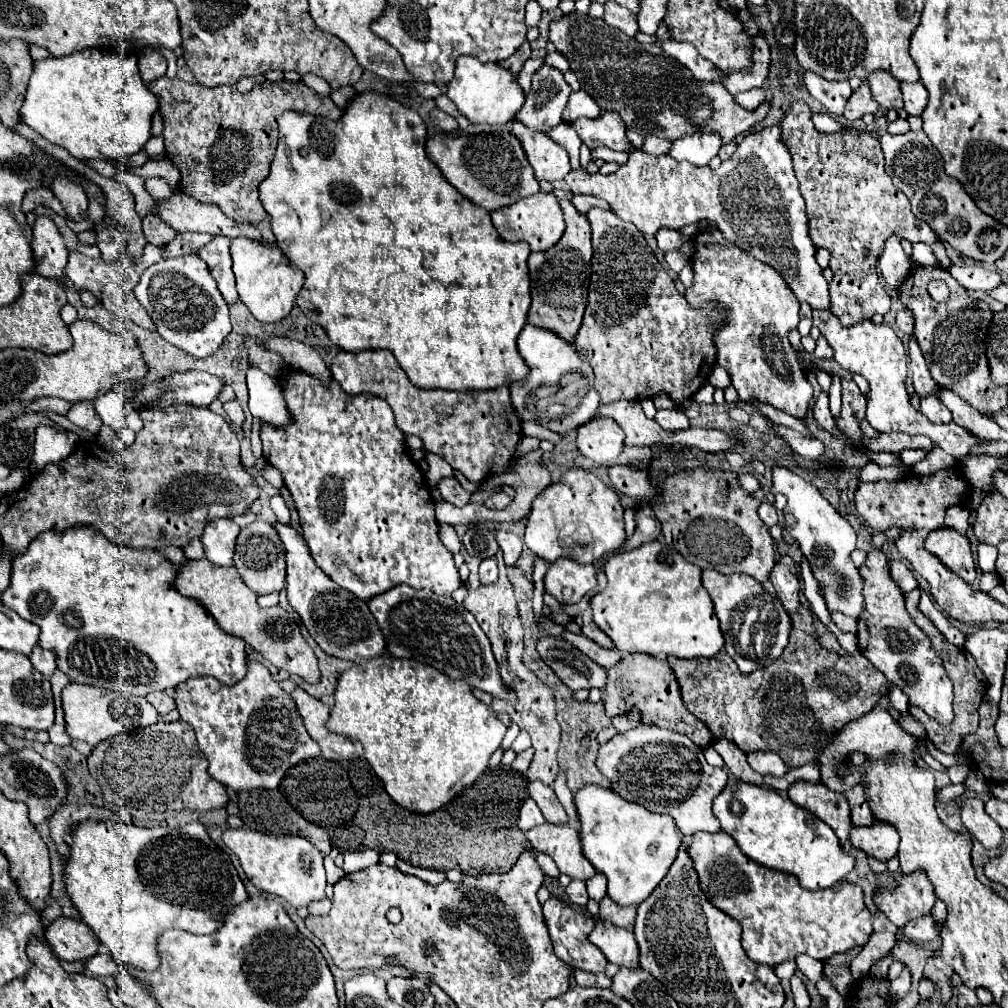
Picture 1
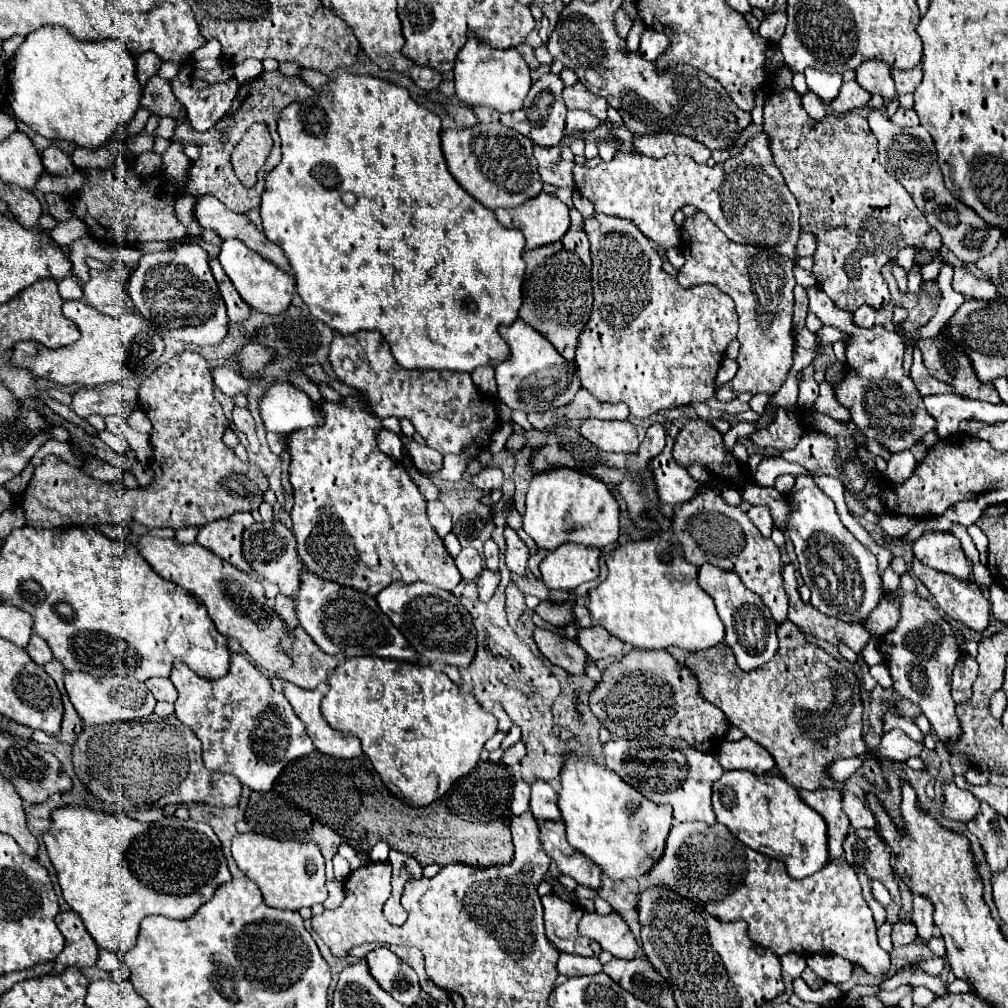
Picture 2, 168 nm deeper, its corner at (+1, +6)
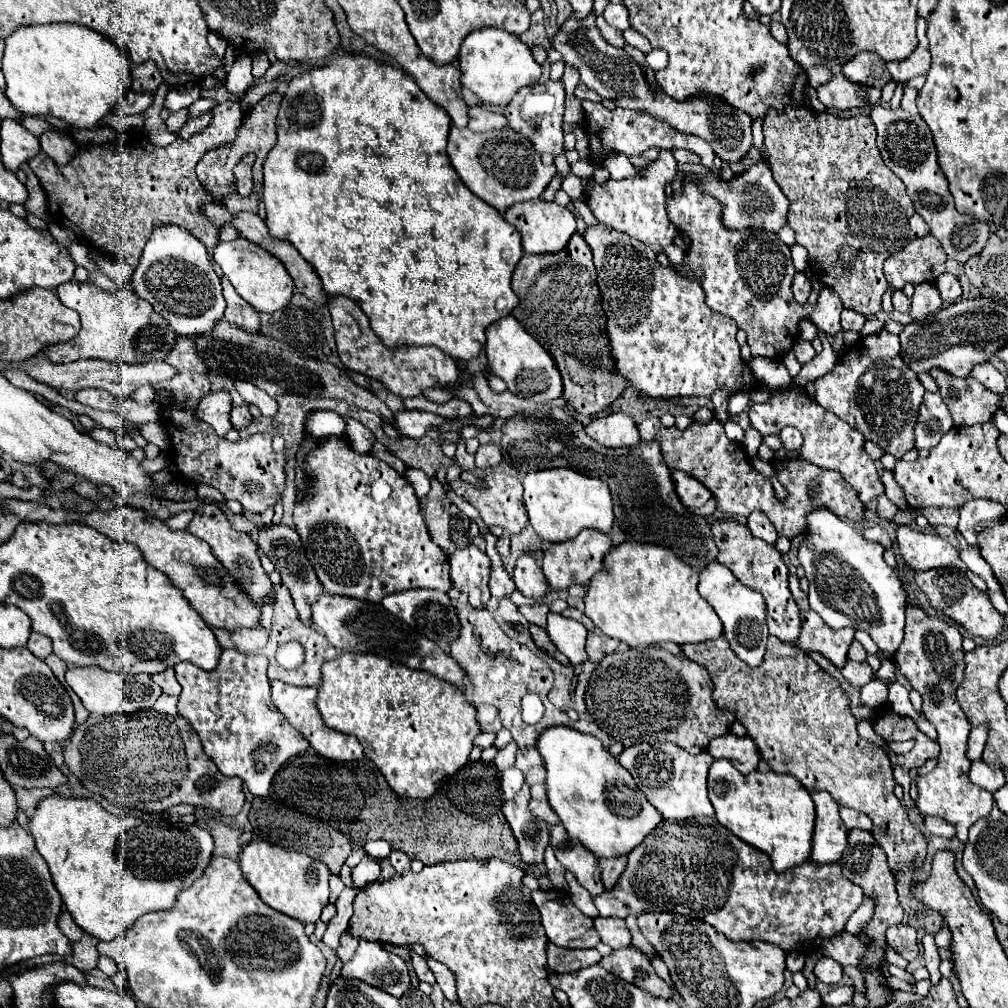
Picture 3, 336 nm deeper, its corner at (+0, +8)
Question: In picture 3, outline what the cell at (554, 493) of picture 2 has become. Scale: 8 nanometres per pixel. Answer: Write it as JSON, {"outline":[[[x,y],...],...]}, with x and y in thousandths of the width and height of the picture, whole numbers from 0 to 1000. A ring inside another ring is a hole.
{"outline":[[[540,465],[524,469],[518,475],[518,481],[520,481],[520,501],[524,505],[526,521],[540,537],[554,539],[560,535],[567,535],[579,523],[605,529],[609,509],[607,509],[605,485],[603,481],[599,481],[599,477],[583,473],[569,465]]]}

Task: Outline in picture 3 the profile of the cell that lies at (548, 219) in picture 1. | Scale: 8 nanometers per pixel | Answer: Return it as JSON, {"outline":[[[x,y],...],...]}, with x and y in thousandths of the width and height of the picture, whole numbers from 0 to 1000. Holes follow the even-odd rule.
{"outline":[[[530,197],[530,199],[520,199],[516,203],[508,203],[502,211],[500,217],[512,225],[512,229],[518,233],[518,245],[520,251],[554,251],[558,249],[565,235],[571,231],[571,215],[567,213],[565,207],[556,205],[550,199],[540,199],[540,197]]]}

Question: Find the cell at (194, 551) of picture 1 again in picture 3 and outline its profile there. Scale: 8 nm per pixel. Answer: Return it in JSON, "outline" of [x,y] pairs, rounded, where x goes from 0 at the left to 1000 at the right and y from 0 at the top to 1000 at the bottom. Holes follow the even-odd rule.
{"outline":[[[179,507],[179,509],[171,511],[171,513],[167,513],[167,515],[165,515],[165,521],[167,521],[171,527],[185,525],[185,521],[190,517],[188,513],[190,513],[190,507]]]}

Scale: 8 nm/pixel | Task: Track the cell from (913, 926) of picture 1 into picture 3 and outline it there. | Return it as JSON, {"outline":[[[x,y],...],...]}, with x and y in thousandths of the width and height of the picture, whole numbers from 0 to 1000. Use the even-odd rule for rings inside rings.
{"outline":[[[887,918],[879,924],[879,932],[881,932],[881,938],[893,945],[899,953],[907,953],[913,945],[911,941],[911,934],[909,934],[909,922],[903,920],[903,918]]]}

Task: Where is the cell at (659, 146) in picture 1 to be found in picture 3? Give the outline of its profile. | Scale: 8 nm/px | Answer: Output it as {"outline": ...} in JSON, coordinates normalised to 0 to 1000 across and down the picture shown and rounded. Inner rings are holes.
{"outline":[[[563,172],[562,178],[560,178],[560,182],[558,182],[558,188],[571,199],[571,197],[577,195],[577,178],[571,176],[571,174],[567,174],[567,172]]]}

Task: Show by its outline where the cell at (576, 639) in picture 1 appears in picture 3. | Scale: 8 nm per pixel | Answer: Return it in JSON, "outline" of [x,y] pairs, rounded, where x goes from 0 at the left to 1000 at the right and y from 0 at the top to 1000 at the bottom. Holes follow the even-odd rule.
{"outline":[[[587,626],[587,628],[583,628],[583,634],[581,634],[581,650],[585,656],[595,658],[597,652],[611,646],[613,640],[615,640],[615,636],[599,632],[595,626]]]}

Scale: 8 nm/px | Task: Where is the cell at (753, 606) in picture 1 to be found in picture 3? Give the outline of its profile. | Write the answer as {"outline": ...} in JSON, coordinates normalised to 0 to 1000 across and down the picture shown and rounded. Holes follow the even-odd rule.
{"outline":[[[706,557],[694,566],[694,578],[692,578],[694,590],[704,598],[704,602],[710,606],[710,610],[718,618],[718,632],[724,638],[726,646],[740,656],[744,662],[752,662],[758,652],[760,634],[762,634],[762,622],[760,622],[760,600],[754,588],[748,584],[742,584],[736,580],[722,563],[714,561],[712,557]]]}

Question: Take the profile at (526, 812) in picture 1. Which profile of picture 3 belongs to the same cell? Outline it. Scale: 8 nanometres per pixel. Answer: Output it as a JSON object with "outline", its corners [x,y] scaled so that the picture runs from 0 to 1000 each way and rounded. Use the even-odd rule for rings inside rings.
{"outline":[[[512,761],[496,765],[496,781],[498,781],[502,795],[506,795],[516,785],[518,777],[520,777],[520,769]]]}

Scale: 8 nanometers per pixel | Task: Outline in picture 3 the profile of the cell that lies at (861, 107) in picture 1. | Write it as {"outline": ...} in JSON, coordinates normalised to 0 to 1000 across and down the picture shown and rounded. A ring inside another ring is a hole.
{"outline":[[[829,72],[821,84],[810,86],[812,100],[819,108],[847,108],[847,106],[865,106],[873,100],[873,88],[863,84],[851,84],[839,78],[835,72]]]}

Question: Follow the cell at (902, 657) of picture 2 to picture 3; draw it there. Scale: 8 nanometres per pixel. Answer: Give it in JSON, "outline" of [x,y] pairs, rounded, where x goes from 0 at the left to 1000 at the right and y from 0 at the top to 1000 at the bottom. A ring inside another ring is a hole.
{"outline":[[[905,600],[901,602],[897,626],[899,626],[897,636],[887,648],[887,654],[893,662],[893,668],[901,674],[903,682],[915,689],[915,707],[929,721],[931,737],[935,743],[929,763],[921,769],[911,771],[909,779],[913,791],[909,793],[909,799],[917,809],[927,809],[942,814],[948,820],[948,830],[954,836],[958,836],[962,818],[966,818],[974,811],[980,811],[986,793],[978,783],[972,783],[970,779],[964,779],[964,775],[960,775],[960,763],[964,759],[958,751],[962,715],[958,713],[956,705],[948,695],[948,684],[958,664],[954,630],[950,628],[948,622],[929,612],[921,612],[913,602],[905,602]]]}

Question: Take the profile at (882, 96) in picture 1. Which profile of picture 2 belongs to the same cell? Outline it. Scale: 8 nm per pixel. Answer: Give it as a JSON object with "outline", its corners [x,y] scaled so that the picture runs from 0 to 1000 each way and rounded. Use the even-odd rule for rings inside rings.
{"outline":[[[872,61],[854,63],[854,66],[850,66],[848,72],[850,72],[850,82],[854,82],[854,86],[864,94],[874,94],[878,100],[890,96],[888,82],[884,78],[884,66],[880,66],[880,63]]]}

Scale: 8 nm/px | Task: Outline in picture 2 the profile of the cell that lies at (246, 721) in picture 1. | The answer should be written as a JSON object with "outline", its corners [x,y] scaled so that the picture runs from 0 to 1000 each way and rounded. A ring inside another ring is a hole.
{"outline":[[[239,648],[229,650],[229,664],[219,674],[201,674],[180,656],[174,656],[168,674],[178,686],[174,709],[199,733],[205,763],[229,767],[247,783],[265,785],[287,757],[313,747],[285,691],[275,688],[269,676]]]}

